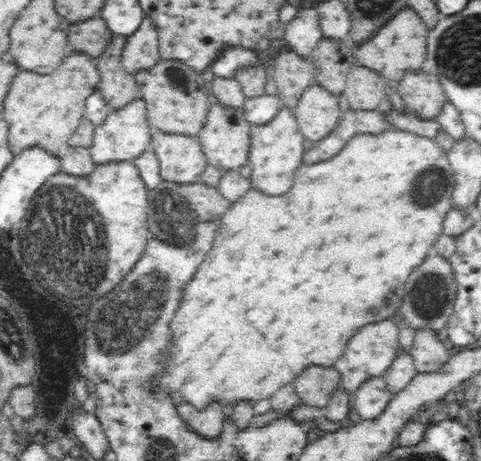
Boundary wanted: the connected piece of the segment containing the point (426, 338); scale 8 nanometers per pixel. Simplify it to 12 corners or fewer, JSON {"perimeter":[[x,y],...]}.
{"perimeter":[[416,330],[410,349],[421,375],[442,370],[450,350],[436,332]]}

